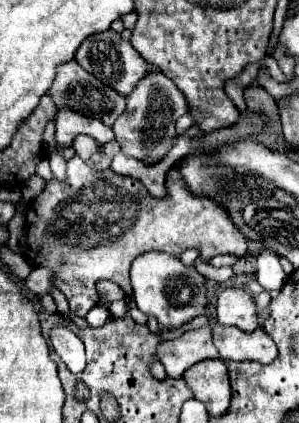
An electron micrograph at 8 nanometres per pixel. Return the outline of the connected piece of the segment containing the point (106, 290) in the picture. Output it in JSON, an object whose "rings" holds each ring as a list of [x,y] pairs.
{"rings":[[[100,280],[100,282],[96,284],[96,290],[98,290],[98,294],[100,294],[100,296],[104,296],[108,302],[124,300],[124,298],[126,298],[126,294],[122,292],[122,288],[120,288],[118,284],[110,282],[110,280]]]}

